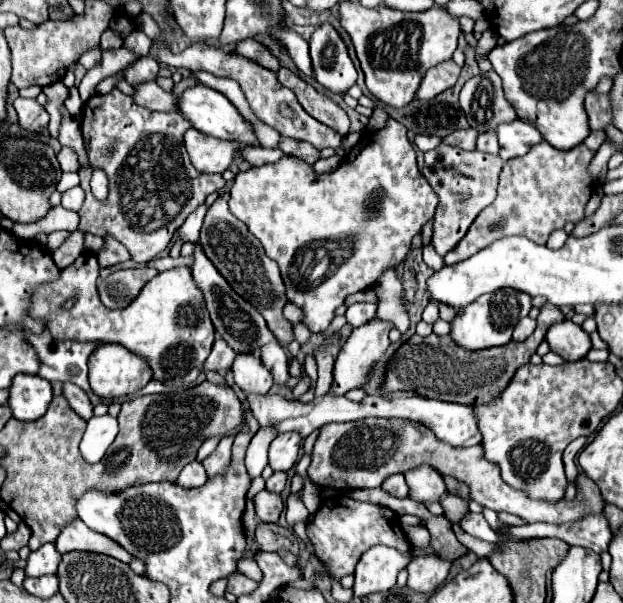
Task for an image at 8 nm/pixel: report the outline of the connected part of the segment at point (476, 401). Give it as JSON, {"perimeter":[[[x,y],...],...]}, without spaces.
{"perimeter":[[[546,303],[540,309],[538,315],[538,327],[536,331],[522,343],[510,341],[502,347],[490,347],[490,349],[476,349],[468,351],[454,343],[450,335],[412,335],[408,341],[404,341],[396,353],[392,355],[392,361],[388,361],[382,393],[392,391],[414,391],[420,397],[428,399],[440,399],[440,401],[454,401],[454,403],[466,403],[466,405],[488,405],[492,403],[512,381],[518,367],[530,363],[530,357],[536,353],[538,345],[544,341],[544,335],[550,325],[562,321],[564,315],[558,307],[552,307]]]}

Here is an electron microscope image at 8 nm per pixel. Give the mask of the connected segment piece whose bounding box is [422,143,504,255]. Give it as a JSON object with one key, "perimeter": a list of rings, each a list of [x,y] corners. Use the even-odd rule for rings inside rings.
{"perimeter":[[[440,143],[436,149],[424,153],[422,175],[440,197],[432,223],[432,245],[438,255],[446,255],[446,251],[452,251],[458,245],[458,241],[466,235],[468,227],[478,217],[478,213],[496,199],[498,175],[502,171],[502,165],[504,161],[500,159],[500,155],[490,155],[476,149],[464,151],[446,143]]]}

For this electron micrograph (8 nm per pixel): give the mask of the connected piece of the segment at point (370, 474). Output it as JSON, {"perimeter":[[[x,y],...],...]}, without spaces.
{"perimeter":[[[360,419],[350,423],[324,425],[314,445],[308,477],[314,485],[322,489],[364,489],[380,487],[386,477],[394,473],[406,473],[422,465],[430,465],[432,469],[440,471],[440,475],[450,475],[466,483],[470,489],[470,499],[480,503],[482,507],[508,511],[522,517],[526,523],[568,523],[588,513],[602,513],[604,507],[600,489],[584,473],[578,475],[578,495],[574,501],[562,499],[558,503],[546,503],[528,499],[528,495],[508,487],[500,479],[500,469],[484,459],[482,445],[450,447],[448,443],[436,439],[436,435],[428,427],[406,419]]]}

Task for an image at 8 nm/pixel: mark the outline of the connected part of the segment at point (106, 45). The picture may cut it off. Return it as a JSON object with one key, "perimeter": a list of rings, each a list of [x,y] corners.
{"perimeter":[[[108,29],[108,31],[102,35],[100,49],[118,49],[118,47],[122,47],[122,37],[118,37],[112,29]]]}

